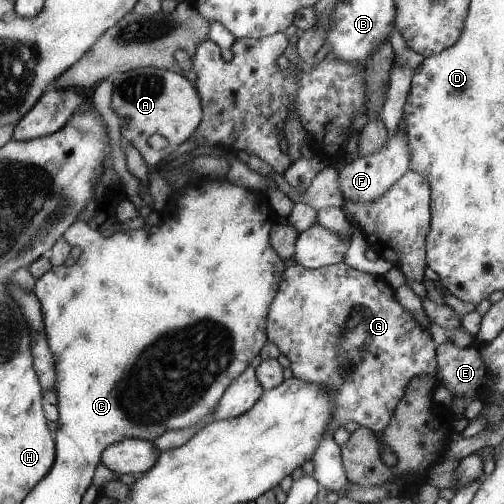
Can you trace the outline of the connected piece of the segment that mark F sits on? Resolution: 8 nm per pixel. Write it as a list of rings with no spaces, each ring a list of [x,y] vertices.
[[[398,128],[386,136],[386,142],[377,152],[349,161],[338,170],[338,185],[345,201],[352,203],[372,203],[380,197],[404,172],[409,164],[408,139],[401,136]]]

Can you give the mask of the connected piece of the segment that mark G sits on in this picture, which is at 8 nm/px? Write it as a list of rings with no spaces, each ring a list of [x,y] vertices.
[[[343,262],[316,269],[296,264],[285,267],[281,273],[265,316],[266,340],[275,344],[280,354],[288,358],[292,376],[321,385],[330,396],[331,420],[310,458],[314,466],[312,477],[320,488],[327,491],[346,491],[349,484],[340,457],[340,446],[332,439],[335,430],[353,420],[374,433],[380,433],[389,422],[409,380],[417,376],[436,378],[437,345],[433,343],[428,329],[421,329],[412,314],[395,301],[393,292],[394,289],[383,281],[382,276],[362,273]]]

